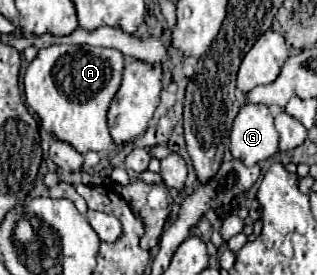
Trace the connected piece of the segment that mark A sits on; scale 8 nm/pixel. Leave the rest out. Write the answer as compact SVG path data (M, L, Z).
M50 45L38 49L36 59L28 65L24 77L24 95L28 107L40 117L42 127L72 145L78 153L110 151L112 137L106 125L110 101L120 89L124 69L124 55L118 49L106 47L78 47L78 45Z

